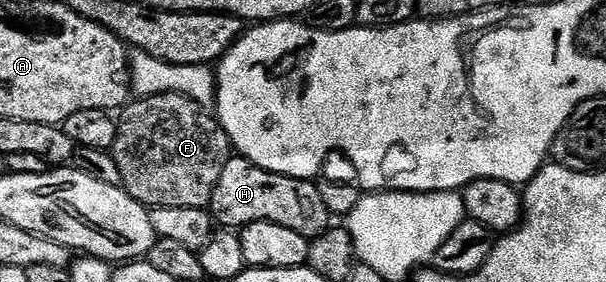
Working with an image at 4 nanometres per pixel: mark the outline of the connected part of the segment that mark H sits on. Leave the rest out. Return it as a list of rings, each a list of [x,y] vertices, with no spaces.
[[[233,155],[223,168],[207,208],[213,214],[214,222],[230,231],[239,231],[251,223],[270,221],[279,223],[279,227],[291,227],[291,231],[299,231],[299,235],[312,239],[331,228],[331,214],[316,183],[272,173],[240,155]]]

